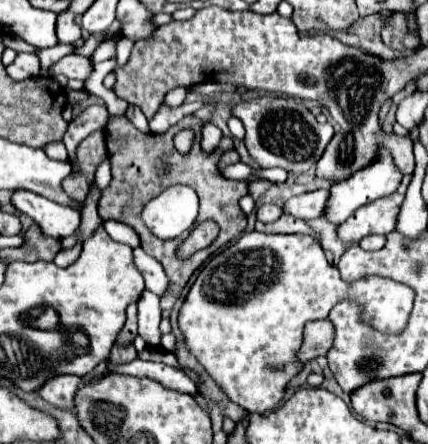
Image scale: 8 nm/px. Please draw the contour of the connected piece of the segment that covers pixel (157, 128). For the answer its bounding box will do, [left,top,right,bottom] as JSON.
[149,104,201,134]

